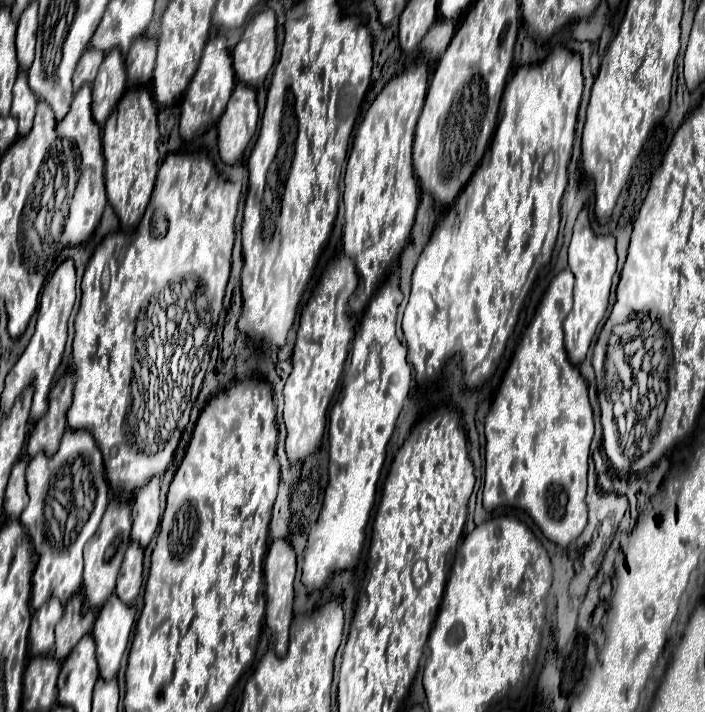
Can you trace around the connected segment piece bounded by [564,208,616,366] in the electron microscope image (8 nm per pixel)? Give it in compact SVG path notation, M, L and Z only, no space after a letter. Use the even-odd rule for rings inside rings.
M584 208L574 224L572 242L568 248L568 266L572 274L576 276L576 286L574 286L574 306L564 322L564 332L566 332L564 346L566 346L570 362L576 366L584 362L590 342L596 334L596 328L608 308L610 286L612 286L612 278L616 272L616 248L614 246L616 246L614 236L594 236L590 222L588 222L588 208Z

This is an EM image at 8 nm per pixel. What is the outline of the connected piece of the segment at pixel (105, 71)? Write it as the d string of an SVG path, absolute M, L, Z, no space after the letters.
M118 50L108 52L92 84L92 114L100 126L104 126L106 118L122 98L124 88L126 88L126 70L122 54Z

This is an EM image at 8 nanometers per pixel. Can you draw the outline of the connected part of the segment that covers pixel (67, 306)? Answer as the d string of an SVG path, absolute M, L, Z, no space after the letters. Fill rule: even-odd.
M66 260L58 266L58 270L44 284L40 306L38 306L36 332L34 332L30 344L26 346L24 354L18 358L18 362L14 364L14 368L6 376L6 386L4 386L4 392L2 392L2 412L4 414L10 412L14 400L28 386L34 388L34 400L32 400L32 412L30 412L32 426L46 414L52 380L54 380L54 374L56 374L56 370L62 362L62 354L64 354L64 344L66 344L66 336L68 336L66 324L68 324L70 310L74 306L74 300L76 300L76 270L74 270L74 262Z

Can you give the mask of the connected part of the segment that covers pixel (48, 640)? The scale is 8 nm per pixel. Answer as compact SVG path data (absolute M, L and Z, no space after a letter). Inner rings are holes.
M50 598L40 610L34 612L30 626L30 654L42 656L50 654L54 648L54 628L62 618L62 604L58 598Z

